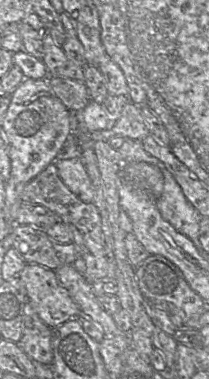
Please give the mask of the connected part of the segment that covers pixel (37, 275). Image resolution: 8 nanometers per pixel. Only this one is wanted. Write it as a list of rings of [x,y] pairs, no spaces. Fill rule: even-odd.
[[[27,264],[17,277],[25,285],[33,310],[48,326],[55,328],[80,315],[78,305],[59,283],[55,270]]]

